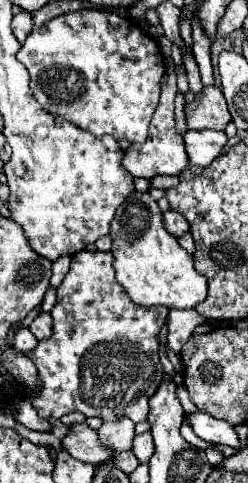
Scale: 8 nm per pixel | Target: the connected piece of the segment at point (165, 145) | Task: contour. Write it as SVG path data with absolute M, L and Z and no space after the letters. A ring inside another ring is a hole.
M169 68L163 76L161 82L161 100L159 106L151 118L149 124L149 136L143 144L131 144L125 152L123 152L123 160L121 166L133 174L135 178L145 178L151 180L157 174L169 174L169 176L179 176L183 168L187 168L189 158L185 154L185 144L183 138L175 132L175 116L173 116L173 100L177 94L177 84L175 84L175 70Z

